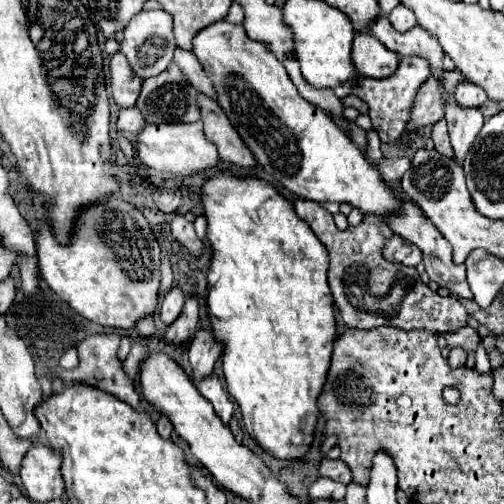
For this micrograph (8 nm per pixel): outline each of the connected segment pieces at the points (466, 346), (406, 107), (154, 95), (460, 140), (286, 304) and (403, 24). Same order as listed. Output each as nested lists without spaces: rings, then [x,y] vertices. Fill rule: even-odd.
[[[462,327],[458,333],[444,335],[448,341],[448,347],[462,347],[464,351],[476,351],[478,347],[478,333],[472,327]]]
[[[400,57],[398,69],[390,75],[390,77],[382,77],[382,79],[372,79],[372,77],[364,77],[360,75],[360,79],[356,77],[354,81],[342,83],[338,87],[334,87],[334,95],[338,99],[346,97],[346,95],[358,95],[366,105],[368,105],[368,117],[372,121],[372,129],[378,133],[382,143],[396,143],[400,139],[400,135],[406,129],[406,123],[410,119],[410,107],[412,107],[412,99],[418,91],[418,87],[430,77],[428,73],[428,63],[424,63],[424,59],[420,57]]]
[[[174,61],[160,75],[144,81],[136,107],[142,111],[146,123],[192,123],[200,119],[198,89],[182,75]]]
[[[442,89],[442,93],[444,93],[444,107],[446,107],[446,121],[448,121],[448,131],[450,131],[450,141],[452,141],[452,145],[454,145],[454,153],[456,153],[456,161],[460,161],[462,163],[462,159],[464,159],[464,155],[468,153],[468,147],[472,145],[472,139],[476,139],[476,135],[478,135],[478,131],[482,129],[482,123],[484,123],[484,117],[482,117],[482,113],[478,111],[478,109],[470,109],[470,107],[462,107],[458,101],[456,101],[456,97],[454,97],[454,93],[446,93],[444,89]]]
[[[218,173],[212,179],[206,181],[202,189],[202,203],[204,203],[204,215],[208,219],[208,239],[212,243],[214,255],[208,271],[208,313],[212,321],[212,329],[220,341],[224,341],[224,355],[222,355],[222,369],[226,377],[226,387],[228,393],[236,399],[240,405],[240,413],[246,425],[246,431],[250,437],[272,457],[276,459],[304,459],[308,453],[312,441],[314,441],[314,431],[316,431],[316,421],[320,417],[318,409],[318,395],[326,383],[330,359],[332,359],[332,345],[336,339],[336,319],[334,319],[334,299],[328,287],[328,251],[320,239],[312,233],[312,229],[294,213],[294,207],[288,199],[284,199],[270,183],[254,179],[254,177],[244,177],[238,179],[230,173]]]
[[[398,5],[398,7],[394,7],[394,9],[388,13],[388,21],[392,23],[392,27],[394,27],[396,31],[408,31],[408,29],[412,29],[412,27],[416,25],[416,15],[414,15],[414,11],[410,11],[408,7]]]

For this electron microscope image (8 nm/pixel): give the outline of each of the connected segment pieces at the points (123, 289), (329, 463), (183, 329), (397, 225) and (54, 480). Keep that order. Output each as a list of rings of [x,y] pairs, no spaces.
[[[110,197],[110,201],[106,203],[98,203],[96,207],[84,209],[78,217],[74,237],[68,247],[56,241],[48,223],[44,223],[44,227],[38,231],[36,241],[38,241],[38,259],[44,281],[84,319],[104,327],[134,329],[134,325],[140,319],[154,315],[154,311],[158,309],[158,291],[162,281],[160,243],[148,219],[132,203],[126,203],[120,197]]]
[[[324,459],[320,463],[320,475],[328,477],[332,481],[344,483],[344,485],[348,485],[352,481],[352,471],[342,459]]]
[[[192,295],[184,303],[184,311],[178,315],[176,323],[172,323],[164,335],[166,345],[182,345],[188,341],[198,327],[198,297]]]
[[[402,201],[402,211],[400,215],[390,215],[388,219],[388,227],[404,237],[408,243],[416,245],[420,251],[422,251],[422,257],[424,257],[424,267],[426,267],[426,273],[430,277],[430,281],[438,283],[440,287],[446,287],[448,291],[452,291],[454,295],[462,297],[462,299],[472,299],[472,291],[468,287],[468,281],[466,281],[466,269],[464,265],[456,265],[452,261],[452,247],[450,243],[440,235],[440,231],[422,215],[422,211],[418,209],[418,205],[414,203],[406,203]]]
[[[36,443],[28,449],[22,459],[20,477],[24,485],[24,493],[34,503],[48,503],[52,499],[62,497],[64,479],[60,473],[62,457],[58,451],[44,443]]]

